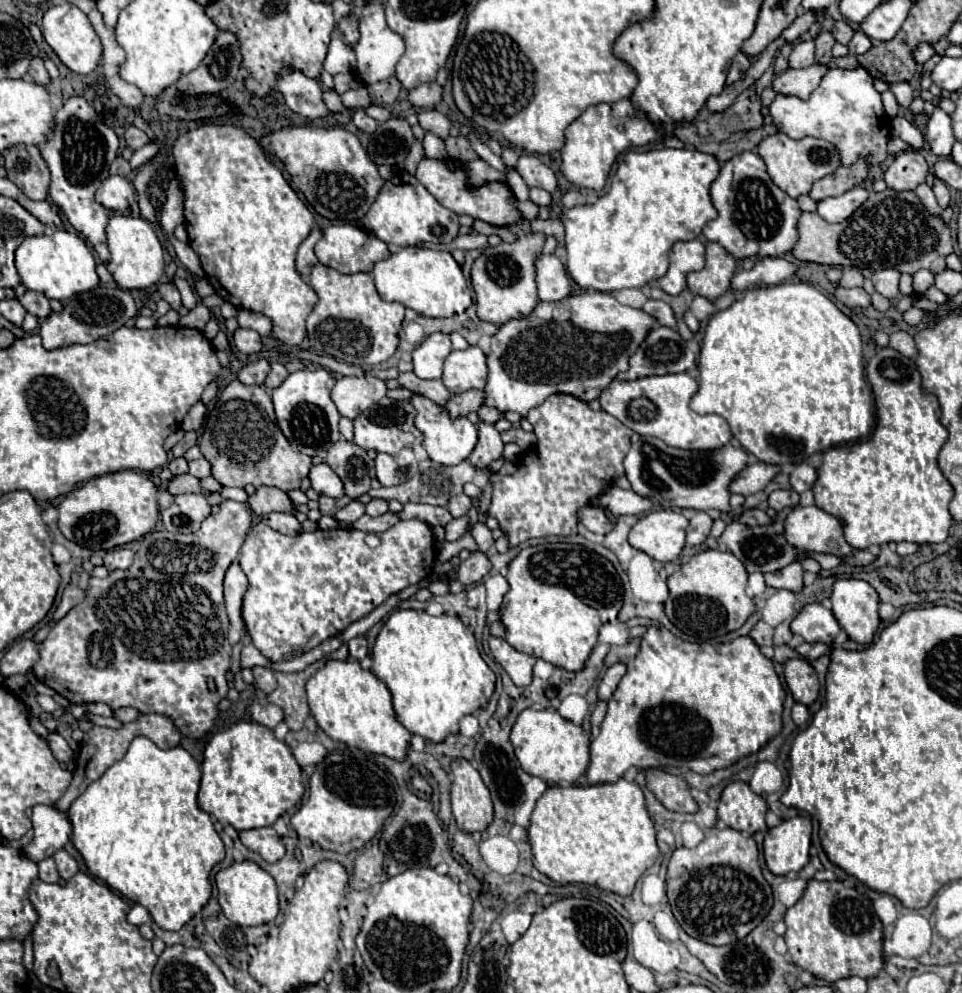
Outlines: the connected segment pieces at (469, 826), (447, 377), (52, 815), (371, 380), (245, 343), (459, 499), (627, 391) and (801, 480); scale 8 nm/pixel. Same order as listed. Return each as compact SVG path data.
M454 758L450 762L450 768L452 768L452 774L454 774L454 780L452 780L452 814L458 822L458 826L464 830L464 832L484 832L488 828L488 824L492 822L492 814L494 814L494 808L492 808L492 800L490 800L490 792L478 770L464 758Z
M478 346L454 350L444 362L442 382L452 394L460 394L472 388L484 388L486 378L488 378L486 356Z
M36 806L32 810L32 828L34 836L24 846L24 852L34 862L50 858L56 850L70 842L72 824L66 812L60 812L52 806Z
M360 376L360 378L338 378L336 386L330 392L338 412L350 420L386 396L386 384L374 376Z
M238 328L236 334L234 334L234 344L244 354L256 354L262 348L262 338L260 338L260 334L256 330Z
M466 494L452 496L450 502L448 502L448 512L452 514L452 518L460 518L460 516L464 516L470 508L472 508L472 500L470 500Z
M666 374L666 376L648 376L648 378L638 378L638 380L612 380L610 386L602 392L600 404L602 410L618 418L624 426L630 430L638 432L640 436L652 436L660 438L668 446L674 448L684 448L684 450L716 450L716 446L724 446L730 442L730 426L722 416L716 414L706 414L700 416L692 412L690 408L690 398L692 398L692 376L688 374Z
M806 462L798 464L798 466L794 468L794 472L790 474L792 490L796 490L798 494L804 492L804 490L810 490L814 482L816 482L816 470L814 470L812 466L808 466Z

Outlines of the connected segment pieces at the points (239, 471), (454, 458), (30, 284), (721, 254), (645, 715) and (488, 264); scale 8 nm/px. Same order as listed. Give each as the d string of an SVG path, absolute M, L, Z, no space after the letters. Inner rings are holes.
M232 380L220 392L214 406L210 406L200 450L212 462L212 476L222 486L276 486L280 490L292 490L300 488L302 478L308 476L312 466L312 458L292 450L280 432L266 390L262 386L246 386L240 380Z
M414 394L408 402L416 410L414 424L424 436L422 446L428 452L430 460L434 460L438 464L444 464L444 466L454 466L454 464L460 464L462 460L466 460L472 454L472 450L476 446L476 440L478 440L476 424L472 424L466 416L452 418L444 406L438 406L436 402L432 402L430 398L426 398L422 394Z
M58 230L56 238L48 234L24 238L22 244L16 248L16 268L24 288L40 292L46 298L66 300L98 286L96 260L92 252L76 232L68 230Z
M716 242L706 244L706 266L700 272L688 274L688 290L694 296L704 296L716 302L728 288L732 274L737 270L737 261Z
M648 628L648 632L642 636L642 644L640 644L640 652L638 656L628 664L628 672L626 676L620 680L618 690L614 692L612 700L608 702L608 712L606 718L600 724L600 734L592 740L590 744L590 766L584 774L584 780L580 782L582 786L596 786L596 784L612 784L618 778L624 776L624 772L632 766L636 768L690 768L696 772L712 772L718 768L726 768L730 764L734 764L736 760L758 752L770 738L774 738L780 730L782 730L782 702L784 702L784 688L780 684L778 674L774 672L774 664L772 660L768 660L758 646L754 644L754 640L750 636L740 636L728 644L690 644L684 642L680 638L676 638L674 634L670 634L666 628Z
M524 234L512 244L498 244L494 248L486 248L472 264L472 288L476 292L476 308L478 318L492 324L506 324L512 318L528 316L538 304L536 292L536 270L532 266L536 254L542 250L546 236L544 234Z

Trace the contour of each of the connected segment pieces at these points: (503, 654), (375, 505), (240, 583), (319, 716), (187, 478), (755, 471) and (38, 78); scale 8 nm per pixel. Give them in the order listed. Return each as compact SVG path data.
M490 636L488 644L496 662L508 672L508 676L514 680L516 686L528 686L532 682L532 668L536 664L534 656L518 652L504 638Z
M374 498L370 504L366 504L366 514L368 516L380 516L380 514L386 514L386 510L388 510L388 502L386 500Z
M234 562L224 578L224 598L226 598L226 612L230 618L232 628L236 628L240 632L240 640L246 640L246 624L242 618L242 598L244 592L248 588L248 578L244 576L244 572L240 570L238 562Z
M330 660L306 682L310 712L316 724L336 742L360 748L372 754L384 754L392 760L406 760L412 734L396 720L392 696L384 682L370 670L362 670L356 660Z
M182 474L182 476L176 476L174 480L168 482L168 488L166 488L172 496L178 496L178 494L190 494L190 492L202 492L200 486L198 486L198 478L190 476L190 474Z
M756 462L756 464L748 466L748 470L744 470L744 474L740 474L740 478L736 478L736 482L732 482L732 492L744 494L744 496L756 494L756 492L764 490L778 472L780 472L780 466Z
M38 56L32 58L32 62L30 62L30 66L28 66L28 74L32 76L34 82L38 82L38 84L42 84L42 86L46 86L46 84L50 82L50 76L48 76L44 64L42 64L42 58L38 58Z

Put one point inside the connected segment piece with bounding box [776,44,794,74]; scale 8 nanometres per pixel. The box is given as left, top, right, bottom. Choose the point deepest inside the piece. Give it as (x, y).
(782, 61)

